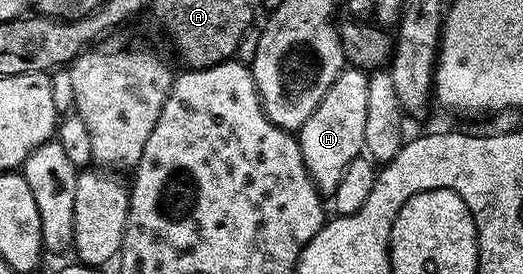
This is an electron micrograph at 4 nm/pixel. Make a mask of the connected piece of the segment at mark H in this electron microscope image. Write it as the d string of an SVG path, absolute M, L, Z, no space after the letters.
M344 69L332 81L328 93L316 105L312 117L299 127L296 138L310 180L323 196L333 197L340 177L350 162L364 151L364 121L368 114L368 75L357 69Z

